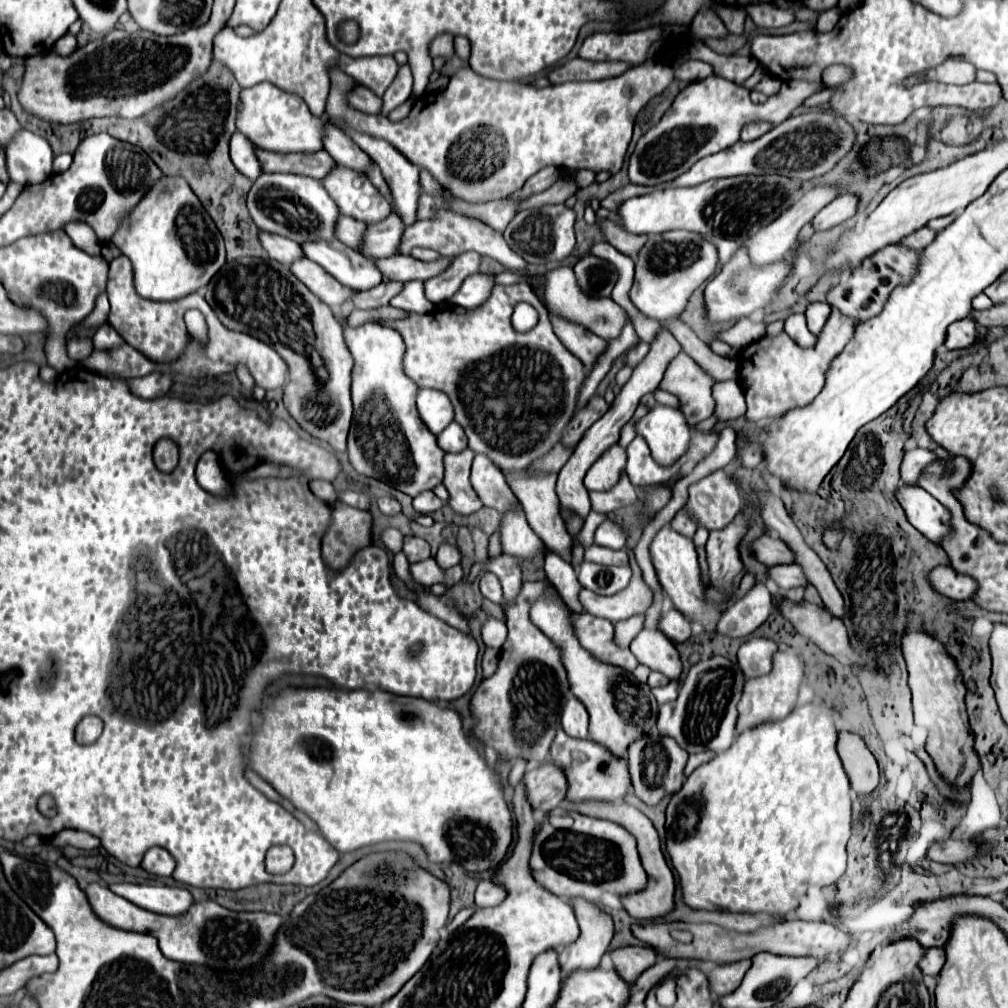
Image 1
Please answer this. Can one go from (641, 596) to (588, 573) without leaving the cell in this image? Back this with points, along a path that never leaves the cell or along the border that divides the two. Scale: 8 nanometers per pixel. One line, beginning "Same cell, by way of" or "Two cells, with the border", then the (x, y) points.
Two cells, with the border (583, 587), (601, 595), (620, 593), (624, 588), (628, 587), (633, 576), (633, 570), (631, 570), (629, 565)

